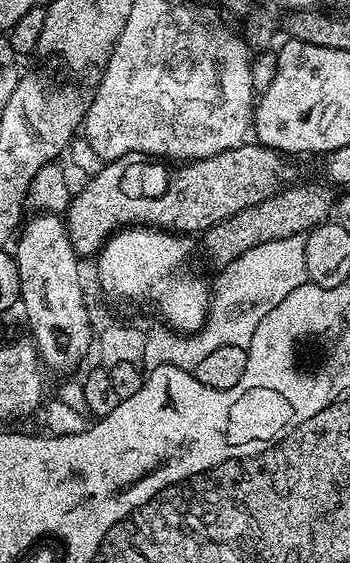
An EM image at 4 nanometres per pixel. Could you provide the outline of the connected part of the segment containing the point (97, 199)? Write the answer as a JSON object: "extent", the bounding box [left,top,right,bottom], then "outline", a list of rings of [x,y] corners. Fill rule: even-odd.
{"extent":[65,143,295,259],"outline":[[[244,143],[209,159],[188,161],[182,167],[168,167],[159,159],[108,161],[100,164],[98,171],[86,178],[87,186],[72,196],[65,214],[67,234],[76,254],[83,259],[90,253],[91,256],[98,254],[108,237],[120,227],[158,227],[168,233],[202,235],[209,227],[237,215],[237,211],[245,211],[245,207],[253,207],[269,199],[288,183],[294,182],[295,169],[287,165],[287,161],[284,154],[258,143]]]}

